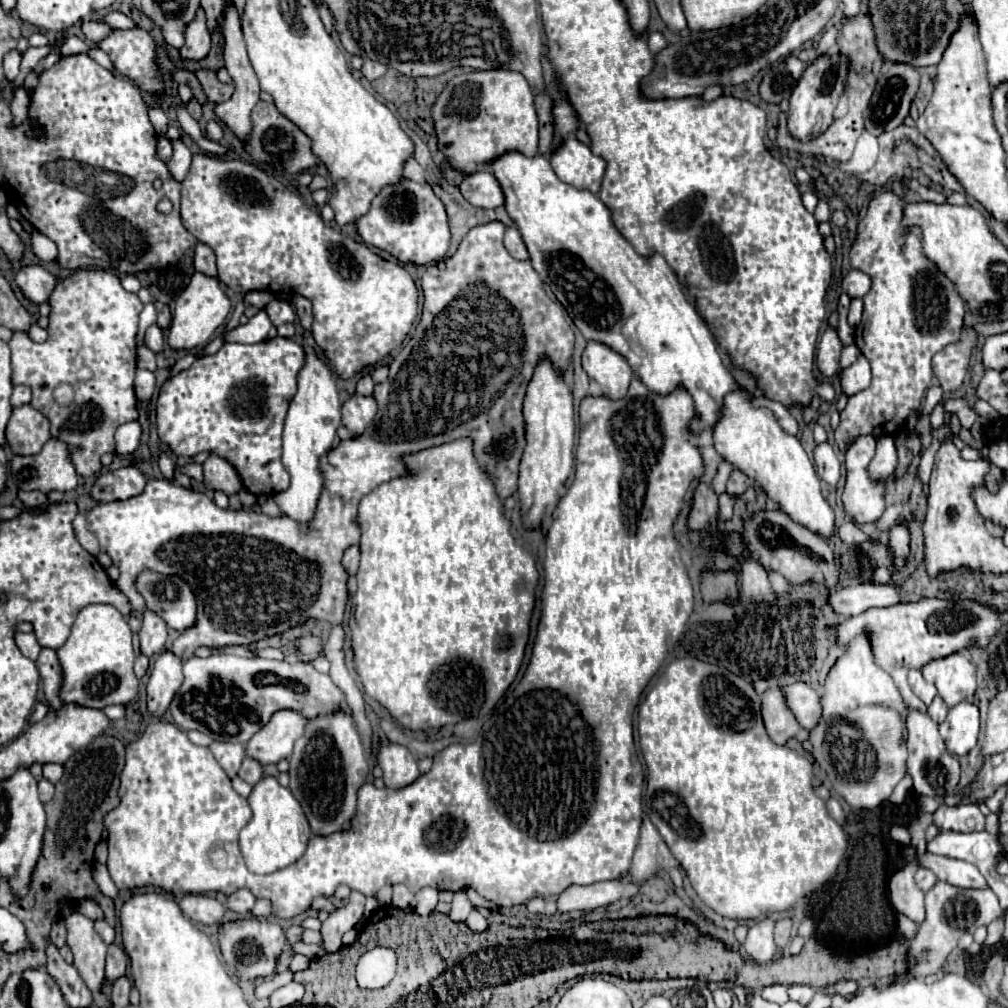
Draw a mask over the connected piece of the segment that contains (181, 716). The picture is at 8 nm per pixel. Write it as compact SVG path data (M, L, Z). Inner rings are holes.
M209 656L191 658L183 664L185 682L171 702L171 716L183 730L199 730L219 742L245 744L255 732L259 732L273 712L289 708L301 712L305 718L329 714L337 706L345 712L351 708L345 702L343 692L331 682L327 674L317 672L311 664L267 660L267 658L241 658L241 656ZM263 674L275 674L277 684L257 686L255 678Z

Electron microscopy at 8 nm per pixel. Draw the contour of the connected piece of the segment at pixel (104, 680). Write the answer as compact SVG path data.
M109 604L85 606L73 622L71 636L57 650L63 670L61 702L87 708L105 708L111 704L127 704L137 696L139 680L133 674L133 634L127 620Z

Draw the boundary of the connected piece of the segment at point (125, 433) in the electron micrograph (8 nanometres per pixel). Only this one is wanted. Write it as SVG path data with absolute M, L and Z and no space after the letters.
M129 422L119 426L115 432L115 452L117 454L134 452L139 446L139 438L141 438L139 422Z

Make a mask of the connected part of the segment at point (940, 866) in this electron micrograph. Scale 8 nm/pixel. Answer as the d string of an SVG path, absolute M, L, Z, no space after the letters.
M925 852L919 860L921 860L921 866L933 870L939 880L949 882L951 886L987 888L987 882L983 878L983 874L969 862L955 860L955 858L945 858L945 856L935 856L931 852Z

